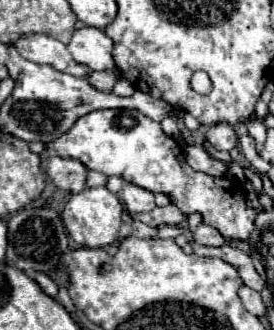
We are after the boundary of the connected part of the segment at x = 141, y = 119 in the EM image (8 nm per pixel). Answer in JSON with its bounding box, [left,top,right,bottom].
[46,109,256,239]

